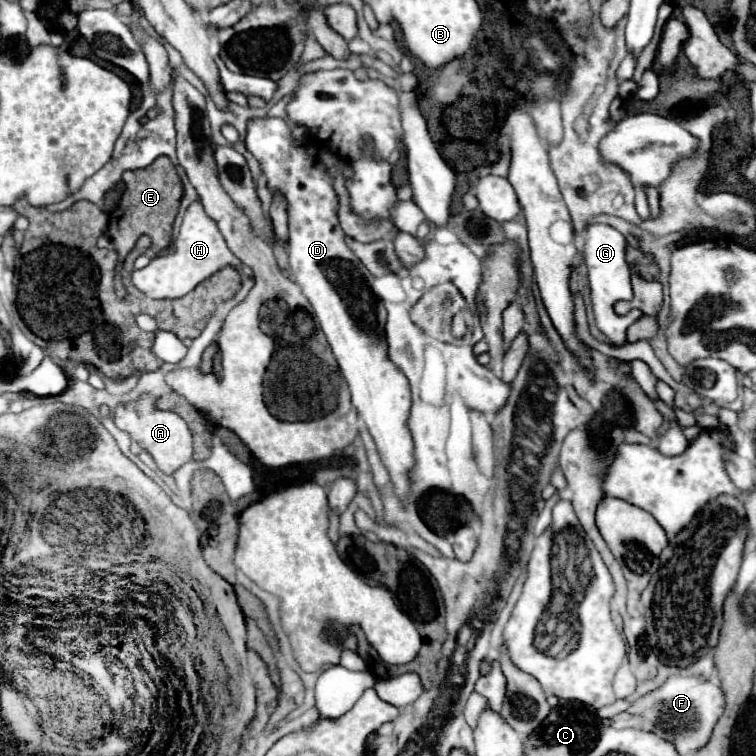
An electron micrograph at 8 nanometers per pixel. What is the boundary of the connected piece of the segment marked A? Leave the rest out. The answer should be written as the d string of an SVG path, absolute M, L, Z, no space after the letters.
M142 394L138 400L128 400L114 410L114 424L132 438L132 452L148 452L164 474L174 474L180 466L192 460L192 434L186 422L176 412L156 408L156 398Z

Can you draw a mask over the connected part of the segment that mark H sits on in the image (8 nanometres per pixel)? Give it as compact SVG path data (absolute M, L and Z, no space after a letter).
M194 200L186 208L184 222L180 226L180 234L172 242L172 248L174 250L170 254L166 254L166 256L162 256L158 260L152 260L146 268L134 270L130 274L132 284L140 292L144 292L148 298L156 298L156 300L162 300L162 298L182 298L188 292L192 292L202 280L210 278L212 274L216 274L224 266L238 266L238 268L242 268L242 272L248 278L252 278L252 270L246 264L242 264L230 252L230 248L224 242L224 236L218 230L218 224L204 212L204 206L202 206L200 200Z

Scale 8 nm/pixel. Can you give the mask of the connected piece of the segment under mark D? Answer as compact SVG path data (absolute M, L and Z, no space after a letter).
M252 120L248 124L246 146L260 162L268 178L268 188L282 192L288 200L288 254L294 280L310 300L340 372L348 382L352 404L376 442L378 456L390 474L396 496L406 504L412 484L410 470L416 464L414 440L408 430L412 398L408 378L388 358L384 332L386 308L374 294L374 276L344 242L344 232L336 216L338 196L326 172L322 166L316 166L316 158L308 156L304 146L292 144L290 128L282 120Z

